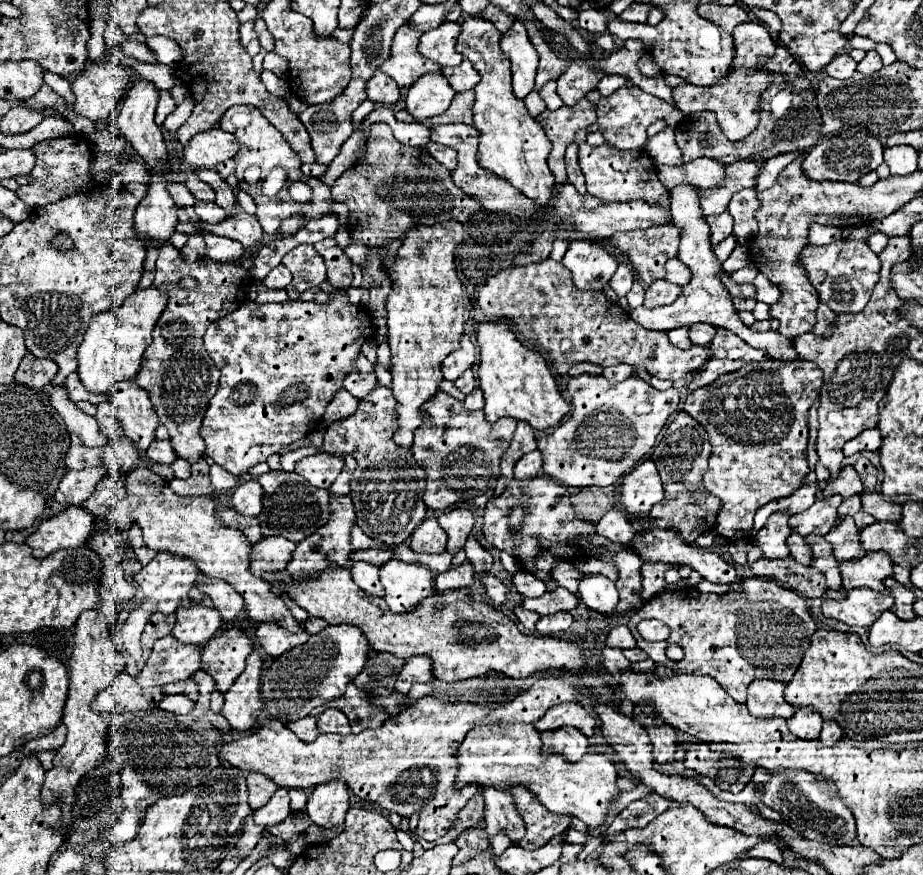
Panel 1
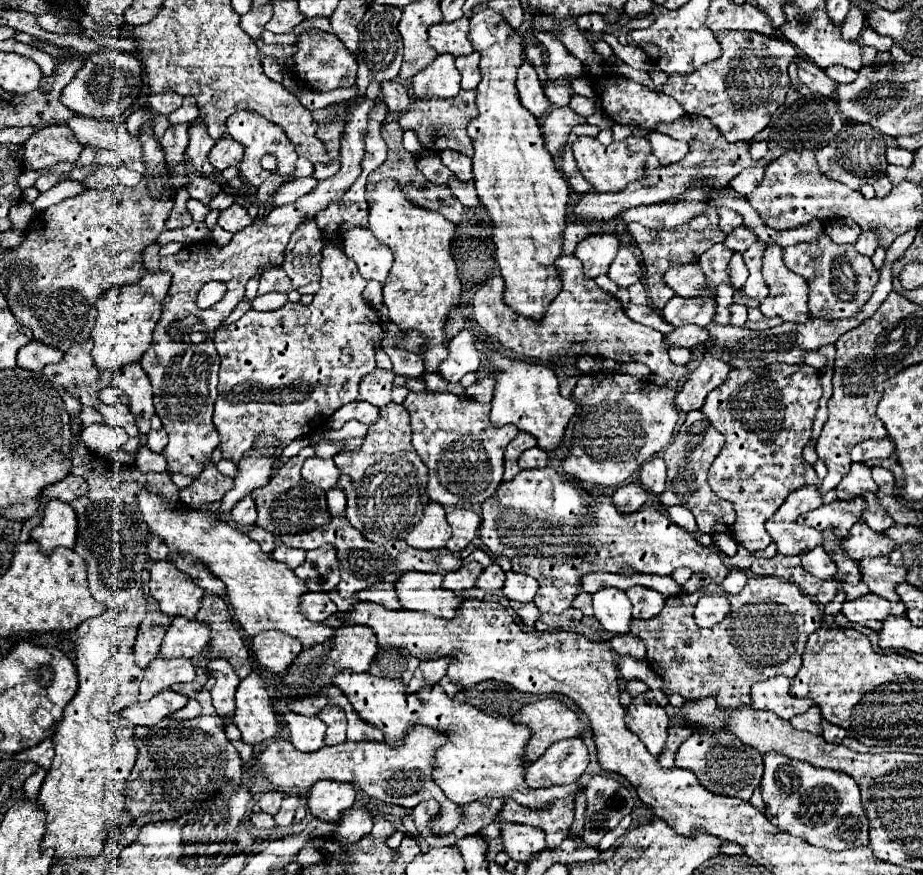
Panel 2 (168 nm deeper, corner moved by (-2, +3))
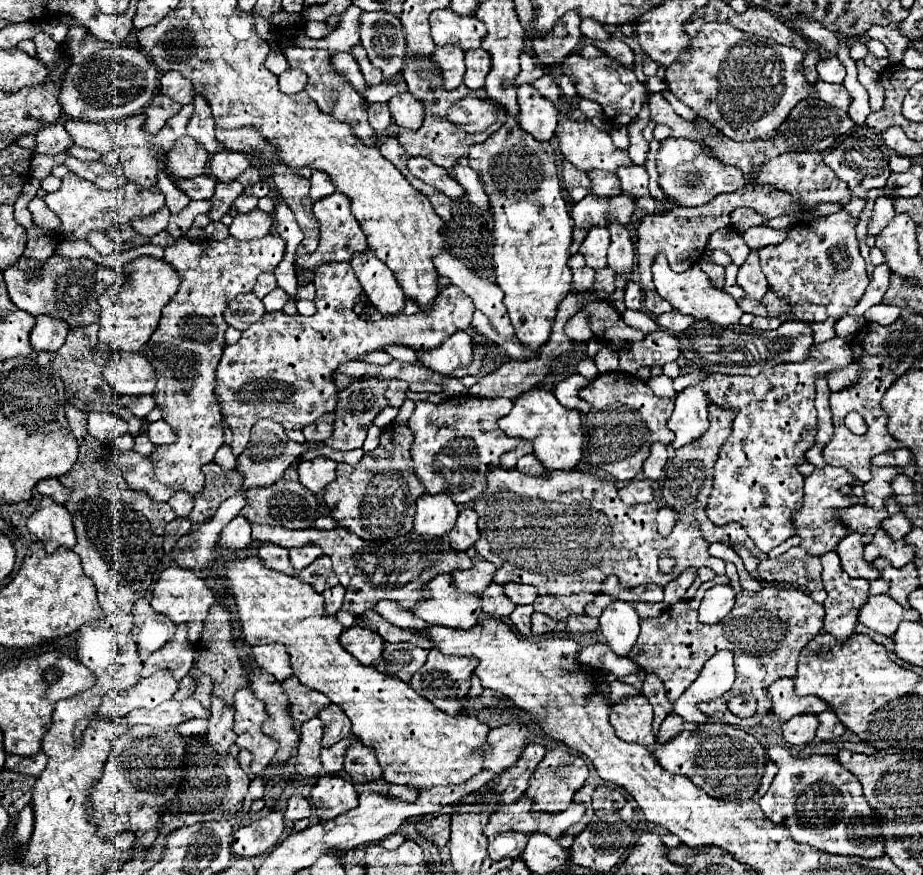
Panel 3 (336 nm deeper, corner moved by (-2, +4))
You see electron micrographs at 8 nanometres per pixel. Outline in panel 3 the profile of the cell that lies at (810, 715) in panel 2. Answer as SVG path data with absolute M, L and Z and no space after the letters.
M796 714L786 724L782 724L784 740L792 746L808 744L814 740L818 728L818 716L816 714Z

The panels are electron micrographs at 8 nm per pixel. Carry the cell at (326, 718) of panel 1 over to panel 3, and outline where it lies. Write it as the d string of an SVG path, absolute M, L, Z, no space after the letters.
M330 704L318 714L318 718L324 722L324 738L322 738L324 748L336 744L340 738L350 736L350 720L340 706Z

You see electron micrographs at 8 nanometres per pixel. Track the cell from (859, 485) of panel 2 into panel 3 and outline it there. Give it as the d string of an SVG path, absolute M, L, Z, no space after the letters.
M872 466L872 480L870 482L864 482L862 488L866 494L874 494L878 498L888 498L892 496L892 488L890 488L890 482L892 478L900 474L898 468L874 468Z

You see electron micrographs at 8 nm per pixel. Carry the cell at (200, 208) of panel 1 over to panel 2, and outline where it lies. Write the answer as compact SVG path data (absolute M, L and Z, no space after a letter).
M234 203L234 205L228 207L226 211L222 211L222 213L220 213L220 219L218 219L218 225L220 225L222 229L230 231L230 233L236 233L236 231L240 231L240 229L252 225L252 223L254 223L254 219L252 219L252 217L248 215L248 211L246 211L242 205L238 205L238 203Z

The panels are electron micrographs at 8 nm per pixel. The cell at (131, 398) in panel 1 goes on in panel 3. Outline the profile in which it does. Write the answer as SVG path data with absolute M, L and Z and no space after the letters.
M114 354L104 376L118 394L126 396L144 396L156 388L156 372L144 354Z

